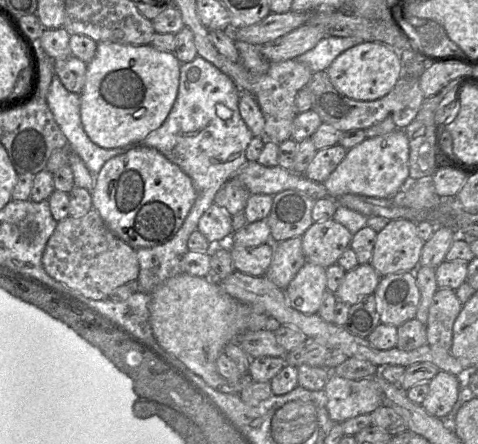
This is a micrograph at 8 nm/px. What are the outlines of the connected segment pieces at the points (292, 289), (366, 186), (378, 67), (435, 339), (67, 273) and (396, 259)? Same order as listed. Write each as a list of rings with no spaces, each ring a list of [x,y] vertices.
[[[306,262],[285,289],[289,304],[304,314],[317,314],[327,291],[326,268]]]
[[[403,129],[366,138],[347,150],[346,156],[323,182],[327,195],[337,199],[345,194],[391,199],[411,182],[409,177],[409,142]]]
[[[363,42],[341,53],[327,69],[332,85],[357,101],[374,101],[387,95],[403,74],[400,53],[383,43]]]
[[[438,288],[429,307],[426,323],[427,343],[432,347],[450,351],[453,324],[462,304],[452,289]]]
[[[94,208],[82,217],[69,215],[58,222],[46,244],[42,264],[51,277],[93,299],[108,299],[114,289],[137,281],[139,276],[136,250],[110,230]]]
[[[392,219],[377,233],[370,264],[382,276],[415,271],[420,263],[424,242],[417,232],[417,223],[407,219]]]

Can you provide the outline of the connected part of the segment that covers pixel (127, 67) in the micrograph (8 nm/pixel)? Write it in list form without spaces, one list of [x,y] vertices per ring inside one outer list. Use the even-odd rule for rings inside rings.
[[[97,42],[93,59],[87,64],[81,99],[81,122],[91,141],[102,148],[129,148],[158,129],[168,117],[176,100],[181,62],[173,52],[160,51],[152,45]]]

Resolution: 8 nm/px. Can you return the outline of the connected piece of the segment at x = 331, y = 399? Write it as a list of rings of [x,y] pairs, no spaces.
[[[331,373],[323,390],[327,396],[328,414],[334,423],[370,415],[382,405],[375,378],[351,380]]]

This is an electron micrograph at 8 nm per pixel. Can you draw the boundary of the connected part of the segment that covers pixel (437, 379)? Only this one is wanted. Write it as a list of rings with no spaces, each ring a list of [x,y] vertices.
[[[439,371],[428,381],[429,391],[420,405],[430,415],[447,419],[459,399],[462,379],[451,373]]]

